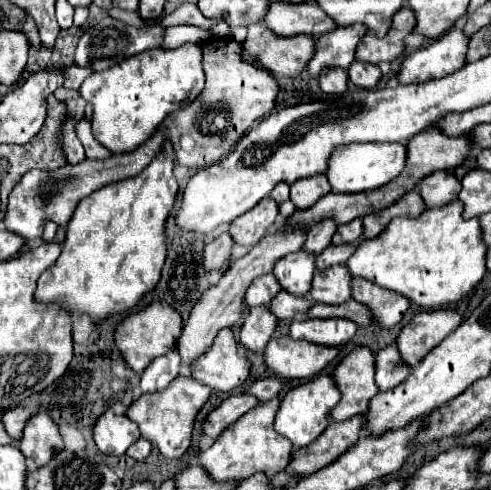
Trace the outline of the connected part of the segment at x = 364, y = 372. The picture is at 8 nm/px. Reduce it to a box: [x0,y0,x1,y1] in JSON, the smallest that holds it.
[330,348,378,422]

